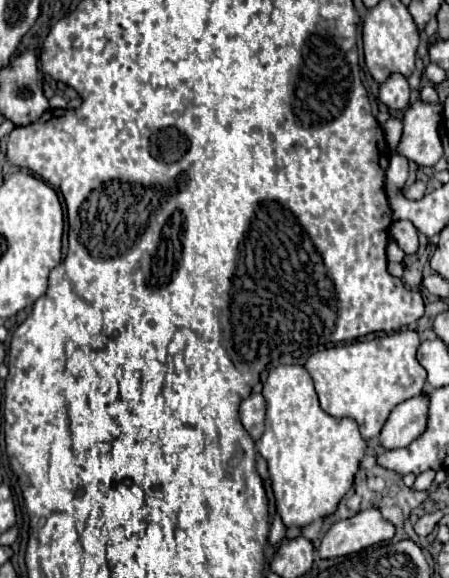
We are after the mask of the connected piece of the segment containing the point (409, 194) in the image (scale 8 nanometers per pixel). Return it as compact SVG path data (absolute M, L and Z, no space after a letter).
M415 181L413 185L409 185L409 187L403 187L401 189L401 193L403 193L403 197L407 197L410 200L419 200L421 199L426 192L425 183L422 181Z

